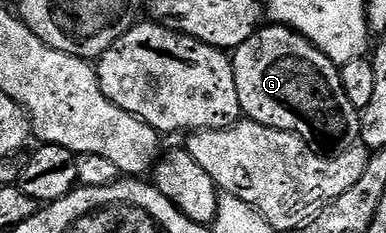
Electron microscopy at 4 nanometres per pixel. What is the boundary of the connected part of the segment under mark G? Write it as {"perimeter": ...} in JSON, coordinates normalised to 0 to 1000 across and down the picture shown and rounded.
{"perimeter":[[[720,103],[684,107],[635,189],[624,189],[604,223],[598,288],[614,343],[614,412],[619,468],[648,519],[736,558],[808,618],[850,609],[858,635],[896,635],[933,605],[933,472],[904,446],[904,412],[894,412],[894,378],[883,378],[878,288],[865,283],[842,236],[767,129]]]}

